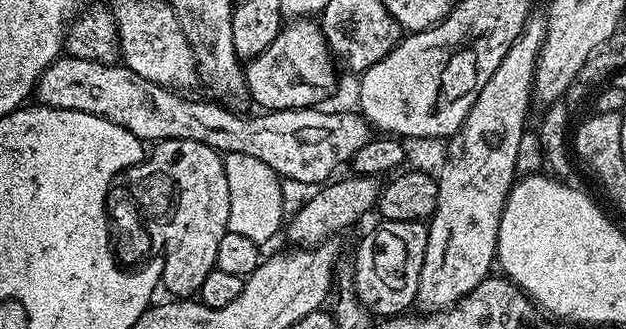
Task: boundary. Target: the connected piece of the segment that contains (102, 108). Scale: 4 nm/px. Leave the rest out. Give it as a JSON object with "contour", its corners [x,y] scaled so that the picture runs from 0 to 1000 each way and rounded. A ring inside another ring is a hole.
{"contour":[[[96,167],[88,188],[64,228],[53,274],[53,295],[61,316],[104,337],[136,337],[142,350],[155,350],[200,386],[212,410],[219,410],[230,435],[252,435],[276,422],[308,422],[315,435],[327,435],[340,447],[353,471],[369,462],[390,462],[404,471],[444,526],[447,541],[474,547],[510,568],[527,553],[537,535],[535,511],[542,498],[559,492],[562,471],[577,459],[583,435],[596,413],[594,383],[586,377],[585,356],[572,340],[521,343],[521,328],[494,331],[442,331],[420,337],[415,356],[388,359],[382,343],[367,343],[358,316],[337,307],[304,307],[299,289],[288,289],[281,274],[244,252],[238,240],[225,240],[195,191],[169,198],[149,179],[123,179]]]}

